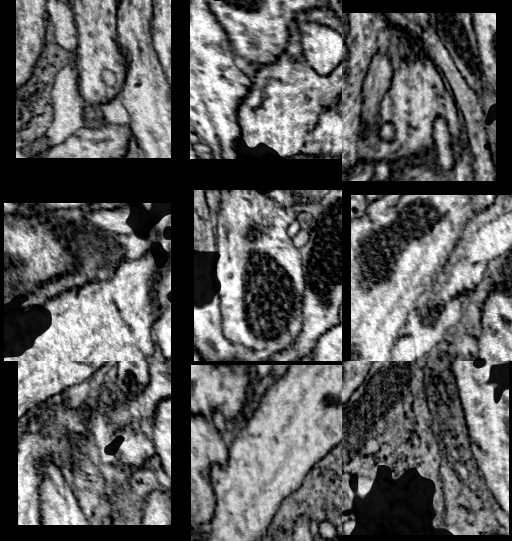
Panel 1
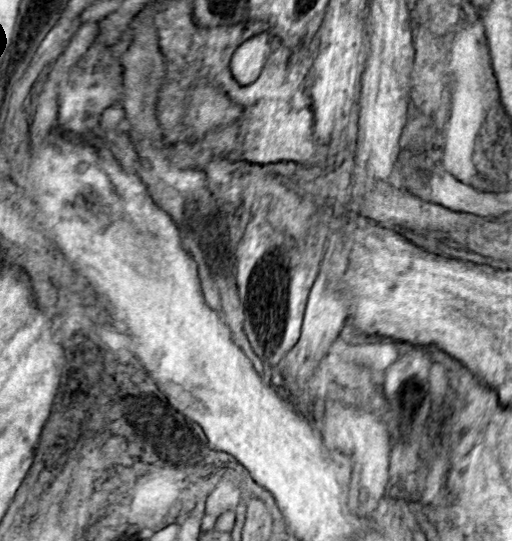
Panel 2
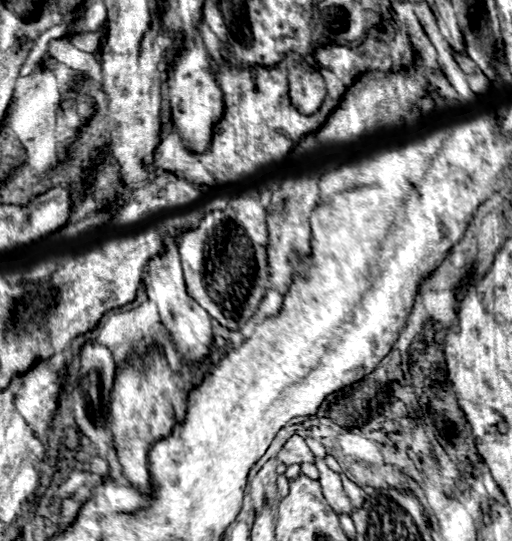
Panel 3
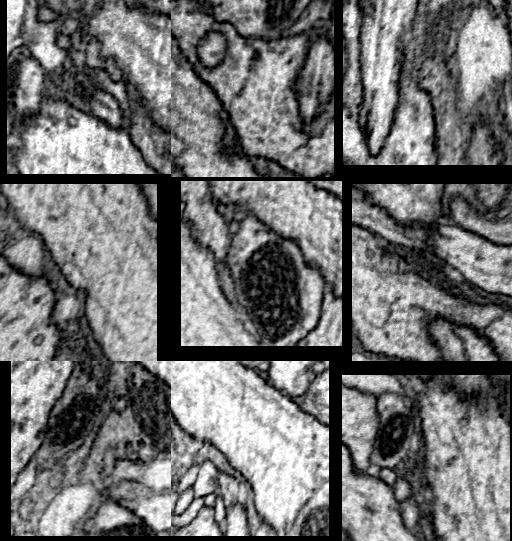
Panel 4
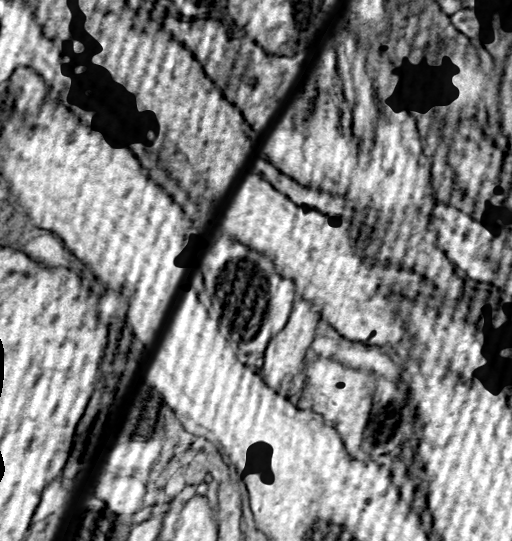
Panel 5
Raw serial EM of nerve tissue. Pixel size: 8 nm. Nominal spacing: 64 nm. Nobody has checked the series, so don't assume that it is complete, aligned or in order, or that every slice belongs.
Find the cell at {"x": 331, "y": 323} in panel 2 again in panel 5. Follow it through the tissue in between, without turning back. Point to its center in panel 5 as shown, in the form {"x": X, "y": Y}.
{"x": 284, "y": 371}

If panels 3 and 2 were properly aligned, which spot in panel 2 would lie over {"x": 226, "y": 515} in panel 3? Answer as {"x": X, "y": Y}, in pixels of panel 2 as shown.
{"x": 297, "y": 528}

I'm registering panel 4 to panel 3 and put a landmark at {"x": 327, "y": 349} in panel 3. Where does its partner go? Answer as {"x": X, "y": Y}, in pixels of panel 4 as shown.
{"x": 187, "y": 334}

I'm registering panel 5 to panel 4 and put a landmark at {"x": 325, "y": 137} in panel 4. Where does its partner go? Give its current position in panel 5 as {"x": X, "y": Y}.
{"x": 320, "y": 138}

